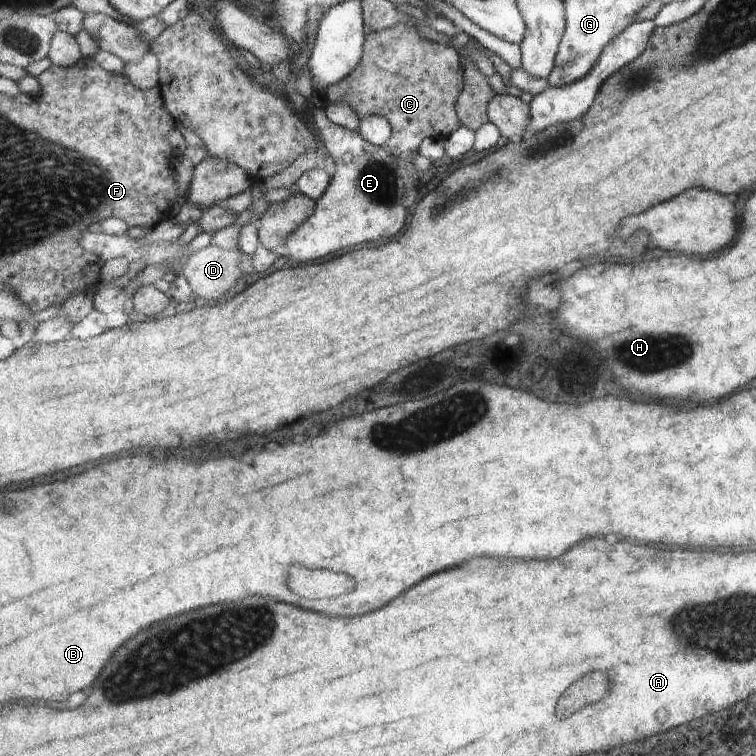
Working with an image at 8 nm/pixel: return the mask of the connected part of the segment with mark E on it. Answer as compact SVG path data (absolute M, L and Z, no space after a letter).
M314 106L313 119L335 170L329 188L316 201L315 214L289 237L285 246L288 258L315 262L359 244L399 236L407 226L407 208L403 204L405 175L401 162L380 145L369 142L359 131L335 124L326 109Z

